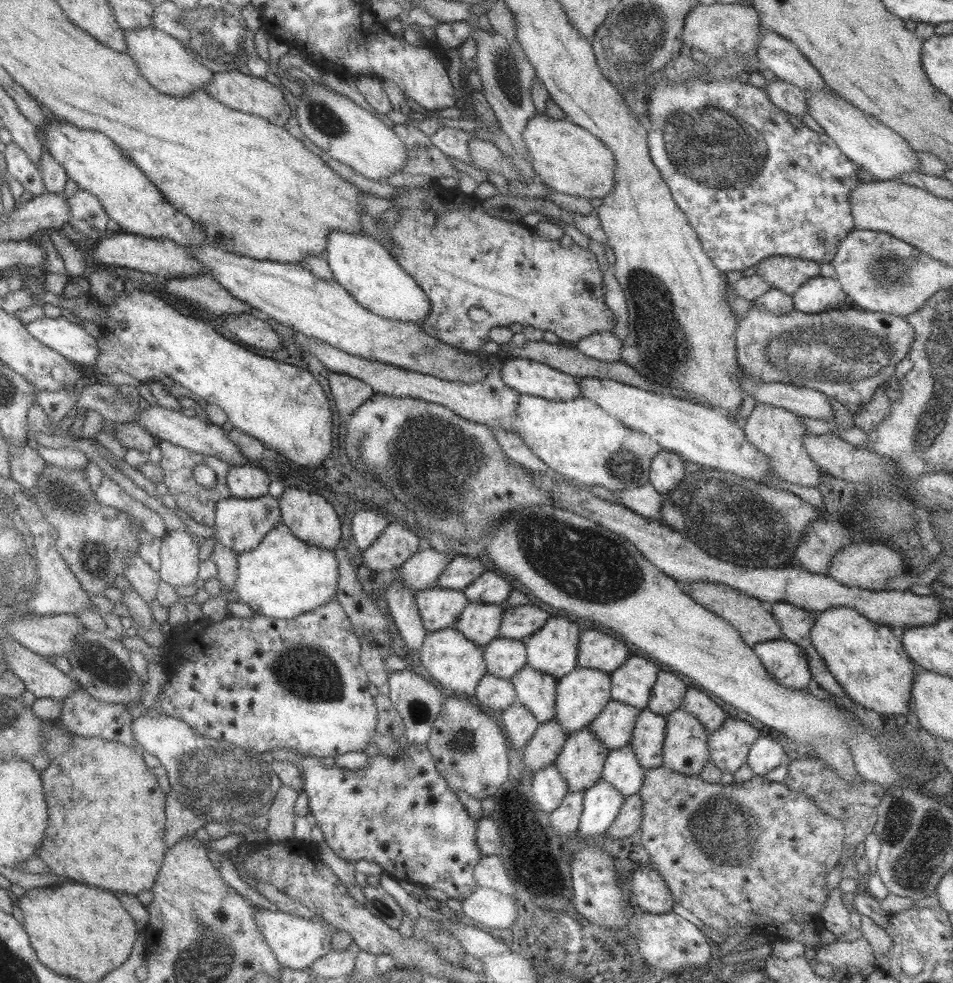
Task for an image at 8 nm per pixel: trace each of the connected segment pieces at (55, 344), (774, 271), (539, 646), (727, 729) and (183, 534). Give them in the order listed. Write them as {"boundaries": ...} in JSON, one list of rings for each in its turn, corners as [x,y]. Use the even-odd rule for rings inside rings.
{"boundaries":[[[[44,316],[25,324],[26,330],[42,344],[59,352],[64,358],[90,370],[100,356],[98,339],[90,336],[82,325],[65,317]]],[[[771,256],[757,264],[756,274],[772,288],[793,295],[800,285],[821,275],[820,264],[794,256]]],[[[549,616],[540,631],[527,637],[528,666],[559,679],[578,666],[582,630],[566,617]]],[[[728,716],[709,736],[710,760],[723,771],[736,772],[746,764],[750,747],[761,734],[758,724],[748,724]]],[[[167,530],[166,535],[161,538],[160,558],[162,567],[159,574],[163,582],[170,586],[188,586],[194,584],[200,570],[201,562],[199,557],[199,545],[193,540],[191,534],[186,531]]]]}

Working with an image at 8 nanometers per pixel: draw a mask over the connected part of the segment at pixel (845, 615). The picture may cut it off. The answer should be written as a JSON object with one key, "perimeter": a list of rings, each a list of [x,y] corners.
{"perimeter":[[[837,606],[816,613],[810,636],[828,670],[846,692],[848,701],[874,710],[887,721],[914,710],[912,684],[918,672],[913,668],[913,660],[905,651],[898,630],[868,620],[853,608]]]}

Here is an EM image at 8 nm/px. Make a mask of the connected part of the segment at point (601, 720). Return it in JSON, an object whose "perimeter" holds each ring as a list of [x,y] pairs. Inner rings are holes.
{"perimeter":[[[612,700],[605,706],[605,710],[589,724],[590,730],[596,736],[596,740],[606,744],[608,750],[622,748],[632,740],[636,717],[640,710],[629,704]]]}

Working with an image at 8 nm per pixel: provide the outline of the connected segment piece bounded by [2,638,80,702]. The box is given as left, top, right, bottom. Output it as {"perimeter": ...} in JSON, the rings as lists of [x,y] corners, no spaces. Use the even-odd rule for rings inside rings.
{"perimeter":[[[4,639],[2,641],[2,654],[4,654],[4,660],[8,662],[7,670],[12,672],[14,676],[18,676],[19,680],[33,694],[34,698],[52,698],[62,702],[66,699],[66,696],[75,692],[77,688],[80,688],[80,684],[72,676],[66,675],[54,664],[48,662],[47,657],[40,656],[28,650],[28,648],[20,644],[17,640]]]}

